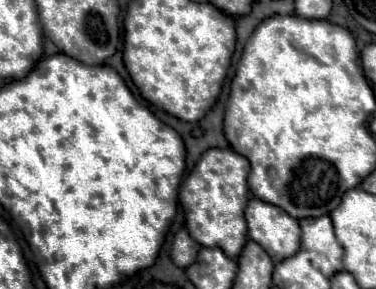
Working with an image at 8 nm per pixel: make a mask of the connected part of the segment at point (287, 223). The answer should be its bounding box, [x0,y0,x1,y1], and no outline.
[245,199,299,263]

